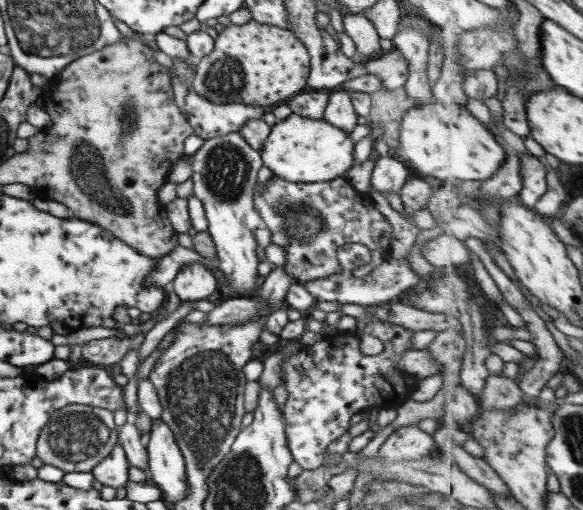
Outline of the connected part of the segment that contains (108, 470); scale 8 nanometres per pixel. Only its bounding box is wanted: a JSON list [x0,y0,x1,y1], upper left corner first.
[91,442,130,489]

